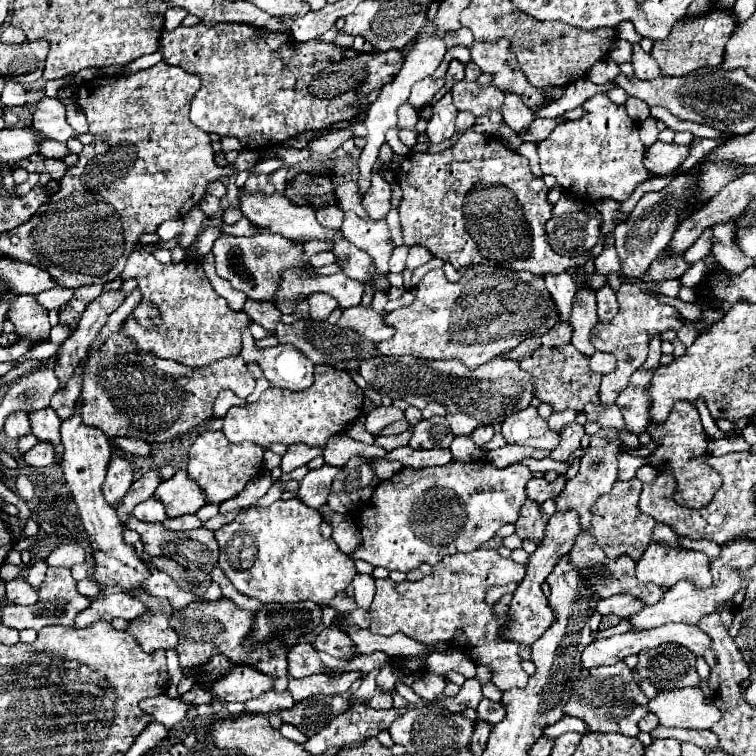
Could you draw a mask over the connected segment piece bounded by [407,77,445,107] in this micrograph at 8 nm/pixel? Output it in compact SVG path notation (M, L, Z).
M425 77L423 81L417 81L411 89L411 95L407 101L411 101L411 105L415 107L423 107L425 103L429 103L433 99L433 95L445 85L443 77L441 79L433 79L433 77Z

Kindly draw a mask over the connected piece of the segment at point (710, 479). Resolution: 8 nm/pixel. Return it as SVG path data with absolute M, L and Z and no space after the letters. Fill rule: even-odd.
M677 401L673 405L669 417L663 423L649 425L647 433L657 443L657 449L645 459L645 463L655 467L659 473L667 471L667 469L672 470L673 477L677 481L677 491L675 491L673 499L679 505L689 507L689 509L701 509L701 507L709 505L715 491L721 487L721 477L706 462L705 457L709 455L707 453L709 437L707 437L705 429L703 429L703 425L701 425L697 407L693 403L689 403L689 401Z

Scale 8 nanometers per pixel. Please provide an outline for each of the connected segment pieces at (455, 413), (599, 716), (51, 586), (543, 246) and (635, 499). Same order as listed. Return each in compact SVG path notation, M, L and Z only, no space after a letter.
M381 355L363 361L359 373L367 381L367 385L383 397L391 395L391 399L403 399L417 409L423 409L423 405L427 405L429 401L443 403L451 413L447 421L451 425L453 435L471 435L475 427L483 423L501 423L507 415L527 409L535 393L535 387L531 383L533 379L529 379L529 373L523 371L517 361L505 357L495 357L489 363L479 365L477 369L469 369L459 359L429 361L411 355Z
M615 663L611 667L593 667L593 669L583 669L579 679L573 683L575 691L565 707L565 715L579 717L581 721L587 723L589 731L599 731L599 733L621 733L629 737L637 737L639 733L639 719L643 719L649 709L647 709L647 697L639 689L635 673L623 663Z
M49 567L47 569L47 575L41 583L41 589L39 589L39 601L35 605L5 605L1 609L1 623L7 625L7 627L15 627L15 629L35 629L35 631L41 631L43 627L47 625L67 625L71 627L75 617L87 609L91 605L89 597L81 595L77 591L77 581L71 577L71 571L69 569L55 569L55 567Z
M472 128L460 135L458 142L450 150L433 154L420 152L403 159L397 179L403 189L403 199L399 205L403 243L423 245L431 251L433 257L451 261L455 269L469 265L495 265L513 271L531 271L535 275L561 273L575 267L581 267L589 253L577 257L561 257L545 243L545 223L553 217L553 205L547 201L547 185L543 179L535 177L529 169L529 161L513 149L507 149L503 143L481 135Z
M617 481L611 493L599 495L597 503L591 509L591 529L589 533L595 537L597 545L605 551L609 559L619 559L621 555L629 555L633 561L639 561L647 545L651 543L651 533L655 527L655 519L643 515L639 511L639 495L641 495L641 481Z

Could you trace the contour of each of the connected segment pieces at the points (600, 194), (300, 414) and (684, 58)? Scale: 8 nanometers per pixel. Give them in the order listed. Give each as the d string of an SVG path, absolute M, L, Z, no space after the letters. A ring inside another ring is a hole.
M605 93L587 99L581 107L585 111L581 119L557 125L553 133L537 145L541 171L553 175L567 193L585 203L605 197L621 203L647 179L647 169L643 165L645 145L639 139L639 129L627 115L625 105L611 103Z
M317 367L315 383L305 391L269 387L257 403L229 409L223 419L223 433L231 443L253 441L261 447L267 447L271 443L305 443L311 447L325 447L331 435L343 433L347 425L361 415L361 409L363 389L355 385L347 371L335 371L333 367Z
M711 7L707 13L699 17L687 15L679 23L675 23L667 39L653 43L651 55L659 63L663 75L687 75L699 67L719 67L723 63L725 43L733 35L735 27L737 27L737 19L733 11Z

